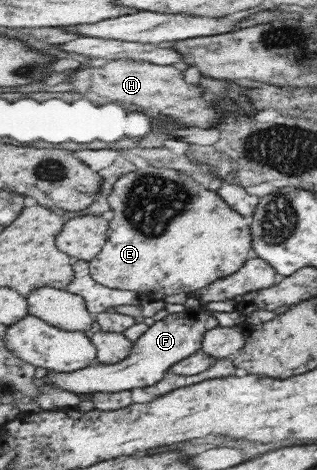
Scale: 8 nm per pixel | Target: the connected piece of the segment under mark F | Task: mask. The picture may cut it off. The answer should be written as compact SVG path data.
M200 307L197 309L185 308L184 311L175 314L168 310L165 317L153 322L137 338L132 344L132 353L122 362L111 365L96 362L92 366L76 371L46 371L41 373L39 382L75 394L116 393L131 390L134 387L145 388L158 383L170 365L175 365L178 361L198 352L203 333L216 326L216 319Z

